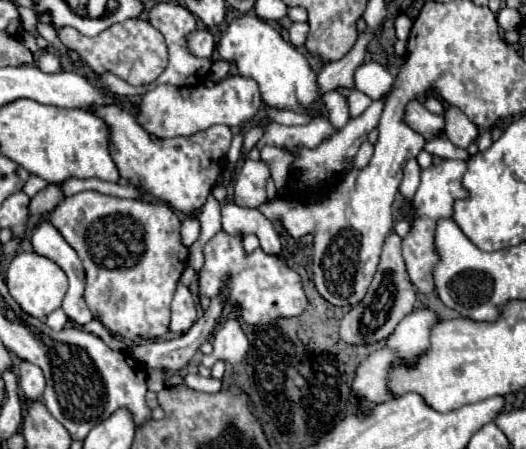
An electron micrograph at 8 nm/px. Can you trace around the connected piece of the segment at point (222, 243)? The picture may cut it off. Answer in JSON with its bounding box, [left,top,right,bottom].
[200,231,308,325]

